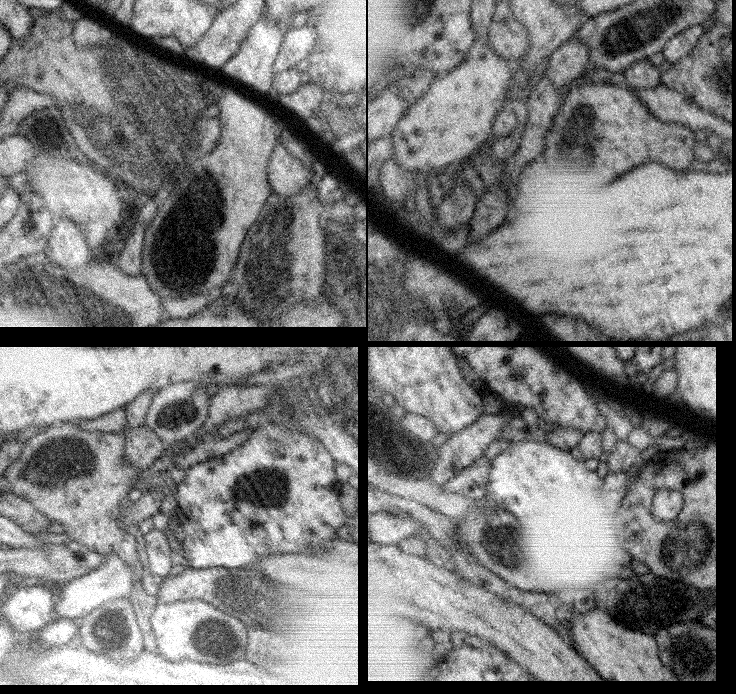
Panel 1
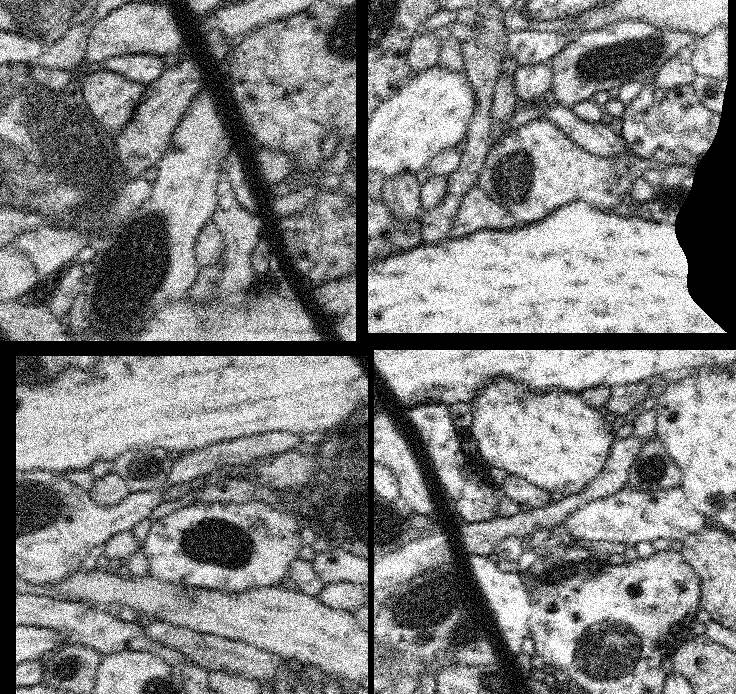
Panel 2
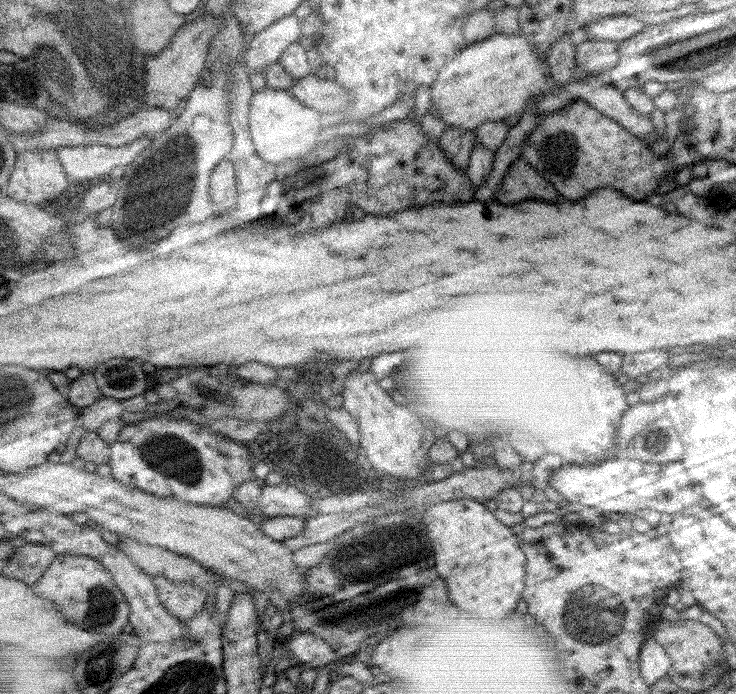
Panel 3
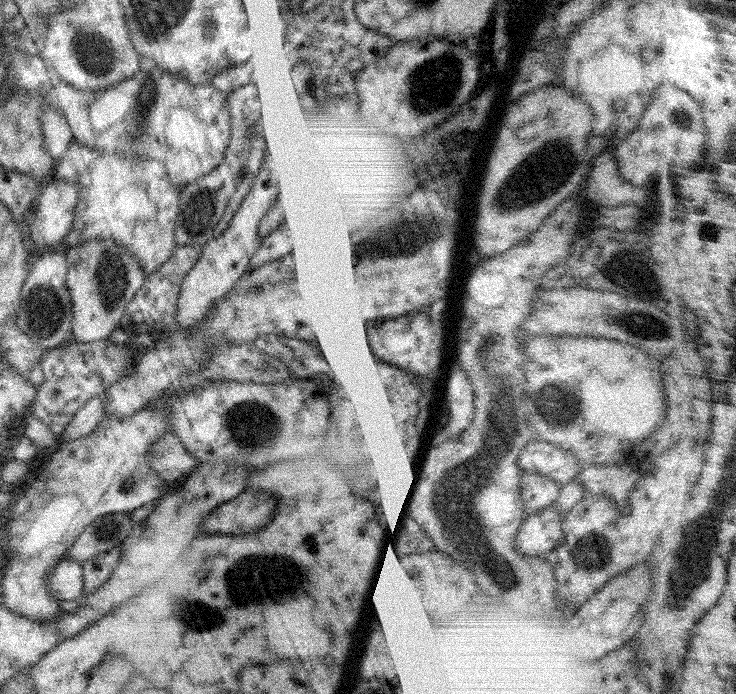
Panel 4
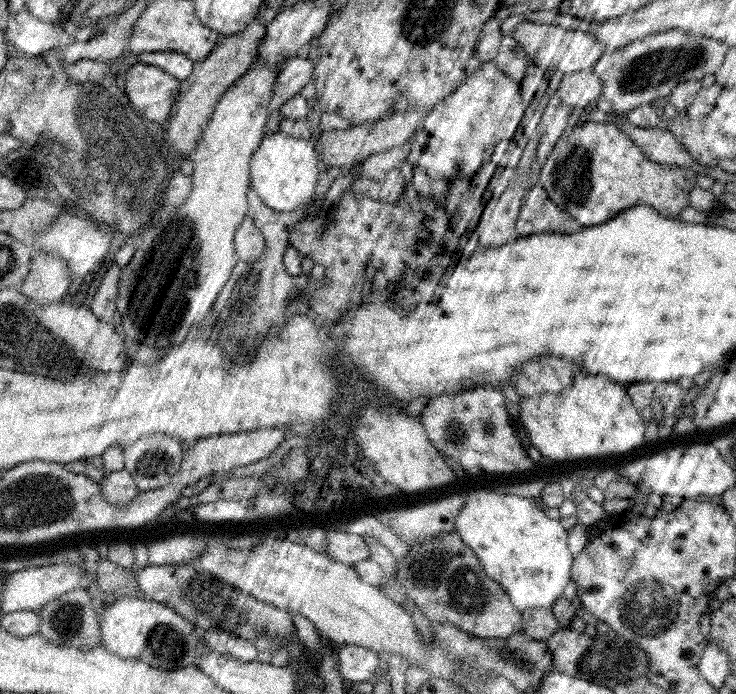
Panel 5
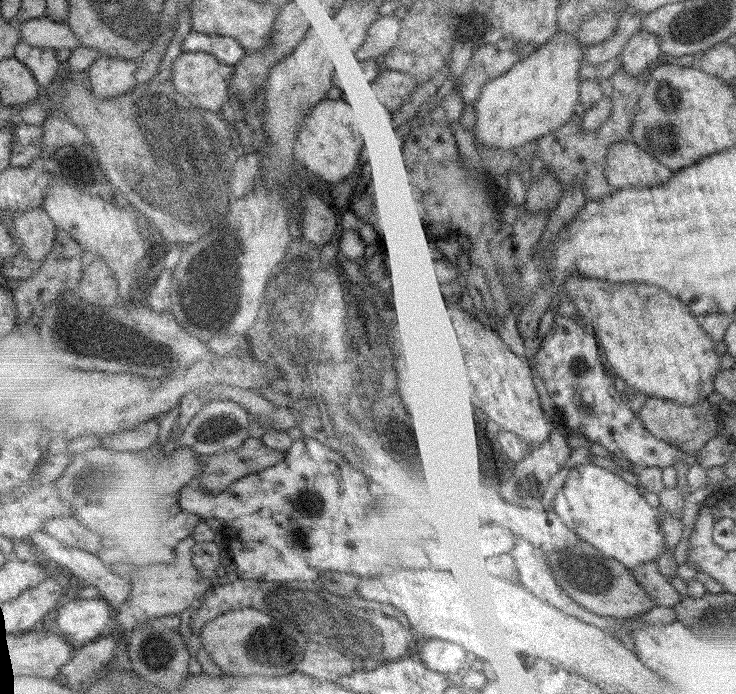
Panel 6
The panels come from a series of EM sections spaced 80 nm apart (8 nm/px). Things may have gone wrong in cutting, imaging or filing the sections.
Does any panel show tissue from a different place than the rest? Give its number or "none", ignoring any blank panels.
4

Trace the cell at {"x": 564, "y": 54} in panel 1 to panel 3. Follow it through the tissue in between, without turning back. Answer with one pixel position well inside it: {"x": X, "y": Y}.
{"x": 596, "y": 57}

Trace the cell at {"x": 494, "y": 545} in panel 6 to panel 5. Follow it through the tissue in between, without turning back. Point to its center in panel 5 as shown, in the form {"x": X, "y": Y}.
{"x": 348, "y": 549}

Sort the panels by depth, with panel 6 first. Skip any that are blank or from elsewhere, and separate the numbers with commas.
6, 1, 5, 2, 3

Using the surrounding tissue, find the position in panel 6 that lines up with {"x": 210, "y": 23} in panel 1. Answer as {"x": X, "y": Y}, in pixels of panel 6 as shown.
{"x": 267, "y": 25}

